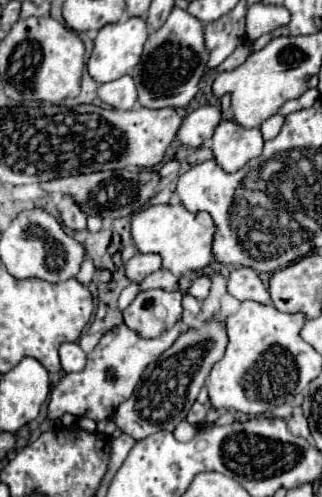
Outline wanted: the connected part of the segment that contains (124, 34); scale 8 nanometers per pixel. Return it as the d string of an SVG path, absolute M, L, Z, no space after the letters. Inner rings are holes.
M127 17L123 21L109 23L103 29L99 29L99 35L95 37L93 53L91 53L89 63L87 63L89 75L97 83L115 81L115 79L123 77L123 75L127 75L141 59L141 51L143 51L147 35L149 35L149 29L147 29L147 21L143 17Z

